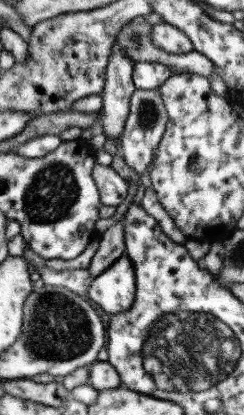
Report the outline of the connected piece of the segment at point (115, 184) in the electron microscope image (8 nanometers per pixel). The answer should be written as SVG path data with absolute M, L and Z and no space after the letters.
M95 162L92 177L103 205L117 207L127 198L128 181L123 179L111 166Z

